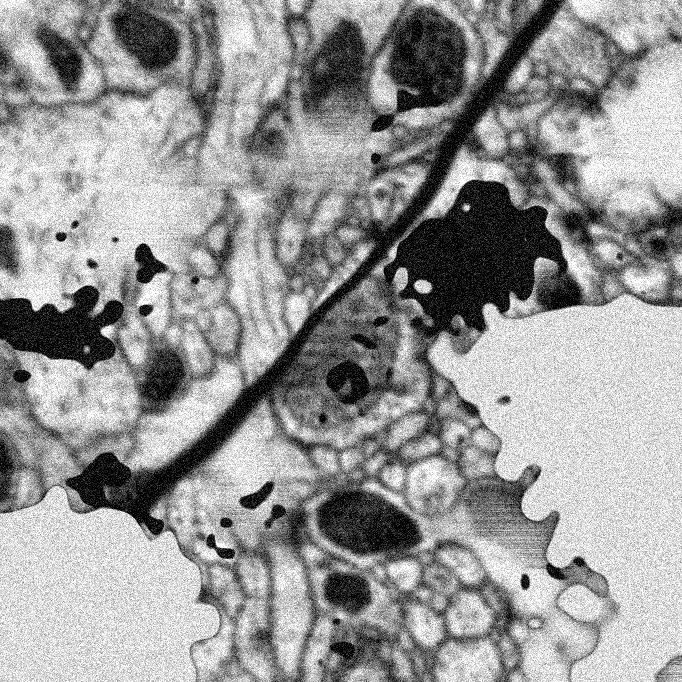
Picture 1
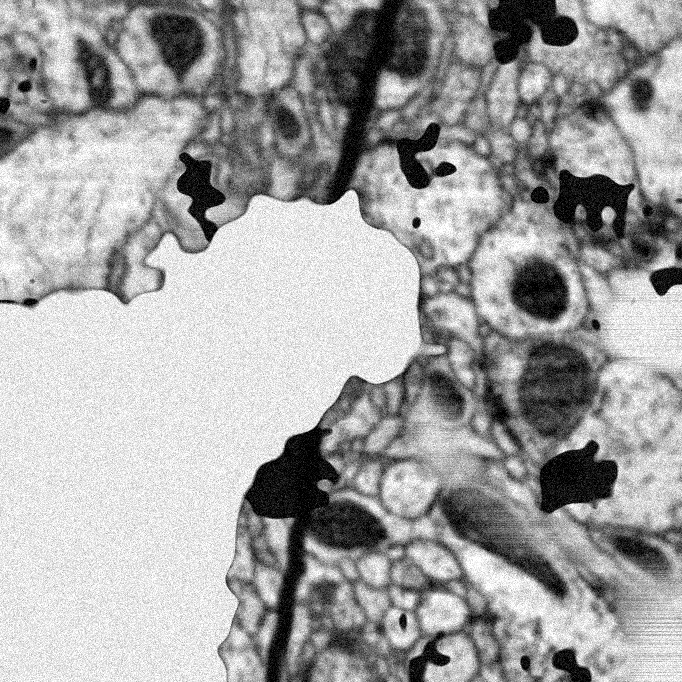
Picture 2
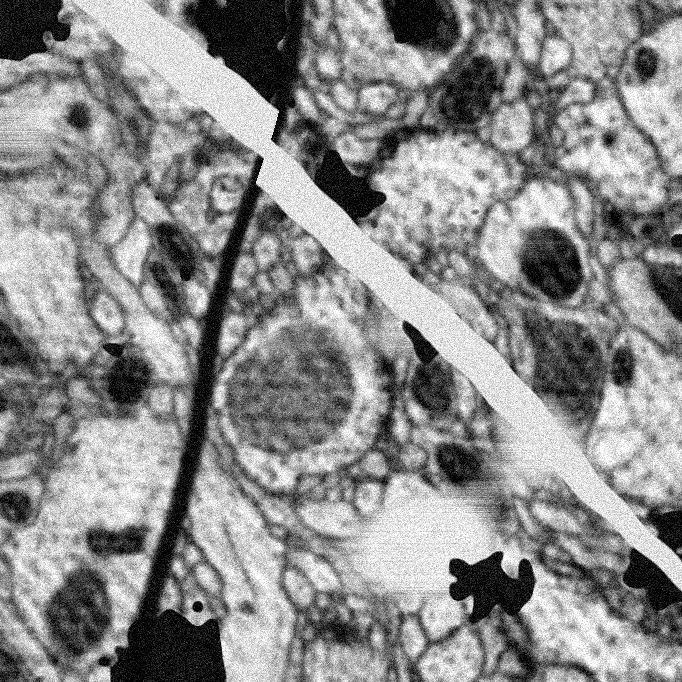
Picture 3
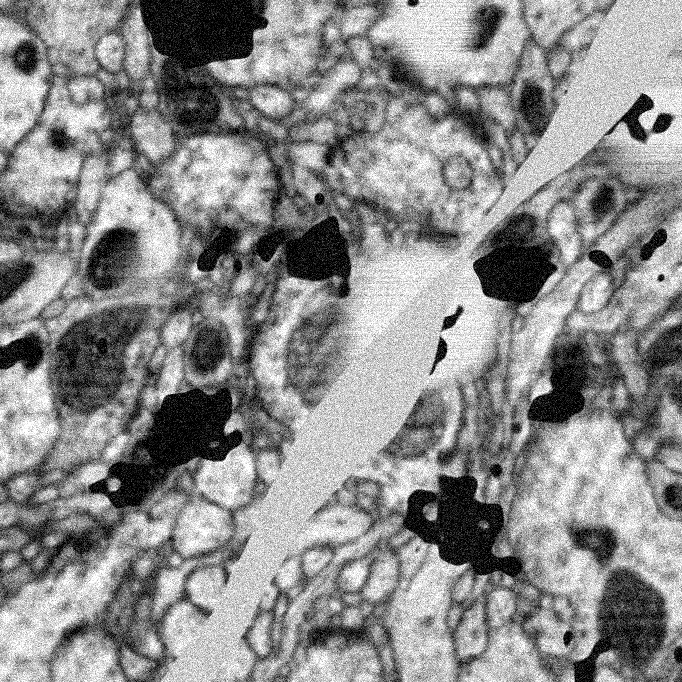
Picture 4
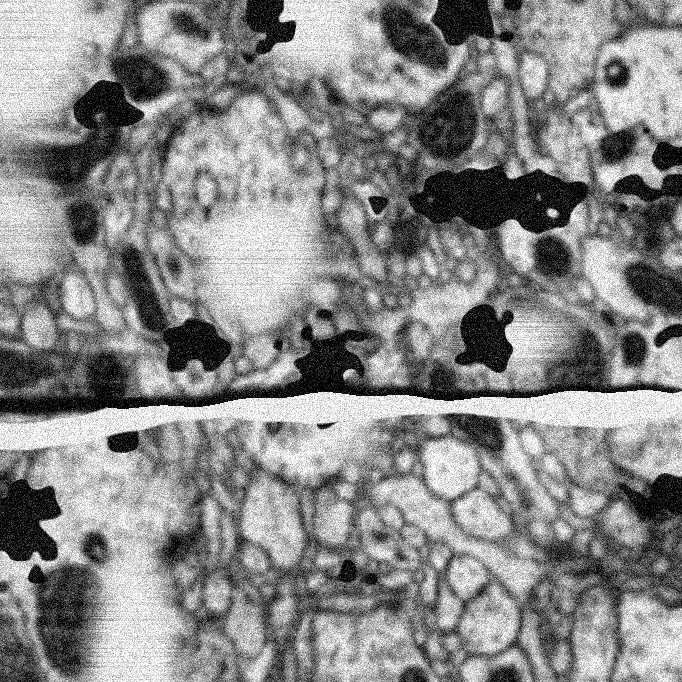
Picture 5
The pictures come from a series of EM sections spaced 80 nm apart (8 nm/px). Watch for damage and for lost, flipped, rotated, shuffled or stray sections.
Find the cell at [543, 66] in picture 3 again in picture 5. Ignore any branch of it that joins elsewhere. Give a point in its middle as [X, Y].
[535, 73]

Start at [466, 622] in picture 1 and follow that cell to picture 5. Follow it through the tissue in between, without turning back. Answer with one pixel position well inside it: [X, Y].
[467, 576]

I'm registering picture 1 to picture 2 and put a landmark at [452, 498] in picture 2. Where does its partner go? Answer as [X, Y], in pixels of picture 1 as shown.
[476, 496]

